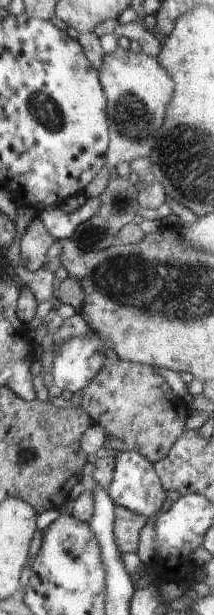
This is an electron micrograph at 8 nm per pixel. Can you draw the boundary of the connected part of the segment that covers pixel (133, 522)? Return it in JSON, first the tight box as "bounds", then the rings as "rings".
{"bounds":[114,505,148,552],"rings":[[[114,505],[114,539],[121,551],[137,552],[139,533],[143,530],[148,518],[135,514],[119,505]]]}

